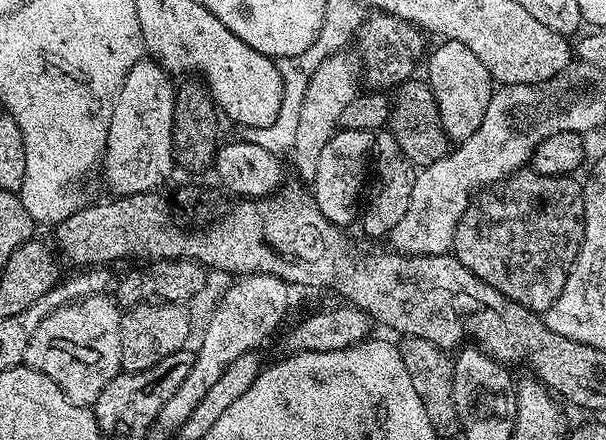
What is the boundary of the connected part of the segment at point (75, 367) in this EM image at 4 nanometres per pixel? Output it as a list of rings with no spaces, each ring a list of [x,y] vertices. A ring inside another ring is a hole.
[[[104,293],[79,299],[76,303],[70,303],[57,308],[27,339],[27,348],[23,363],[35,371],[45,373],[45,377],[52,379],[57,386],[69,397],[71,403],[82,407],[94,405],[101,389],[113,381],[115,375],[120,374],[123,362],[121,361],[121,321],[123,315],[118,303],[110,294]]]

